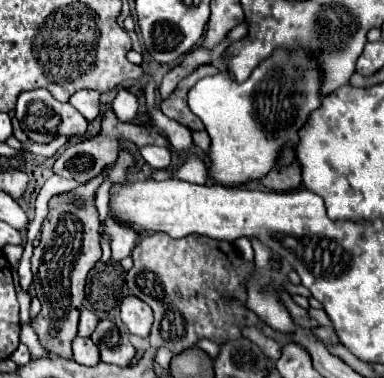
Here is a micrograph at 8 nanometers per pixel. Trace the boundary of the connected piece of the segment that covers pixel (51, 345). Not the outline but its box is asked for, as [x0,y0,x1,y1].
[30,174,102,358]

